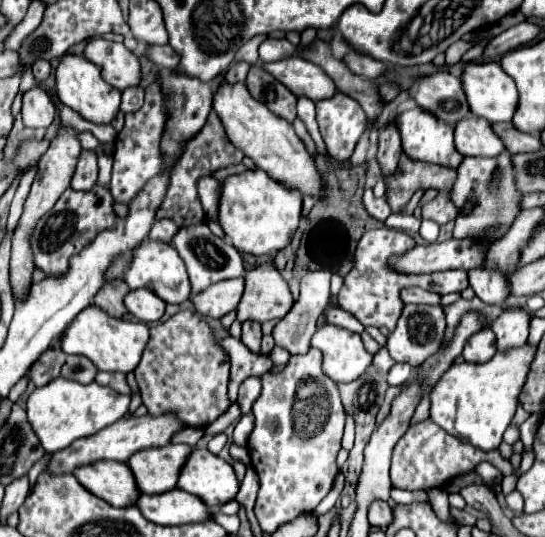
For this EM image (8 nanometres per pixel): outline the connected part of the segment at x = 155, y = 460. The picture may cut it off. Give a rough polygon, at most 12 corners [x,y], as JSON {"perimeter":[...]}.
{"perimeter":[[189,445],[145,449],[129,459],[141,493],[177,487]]}

